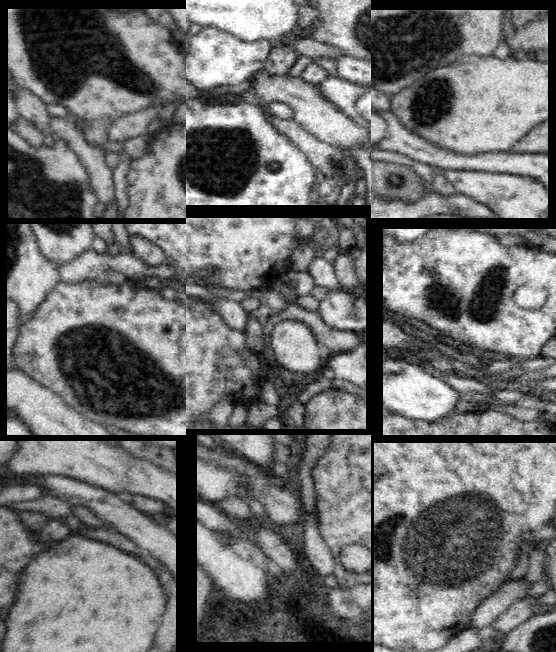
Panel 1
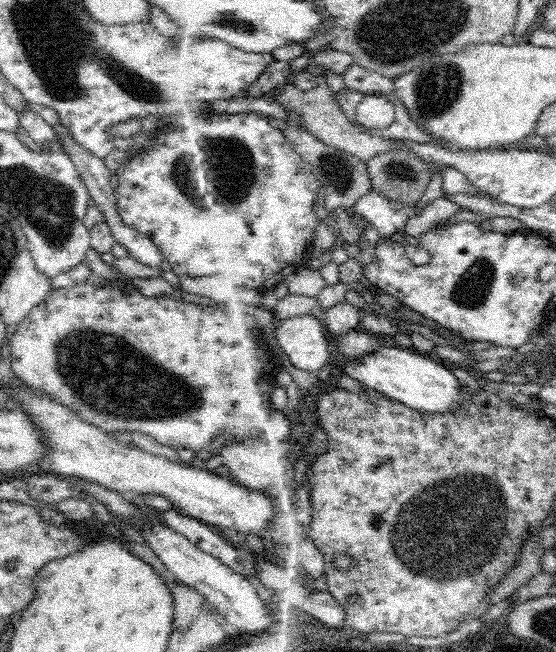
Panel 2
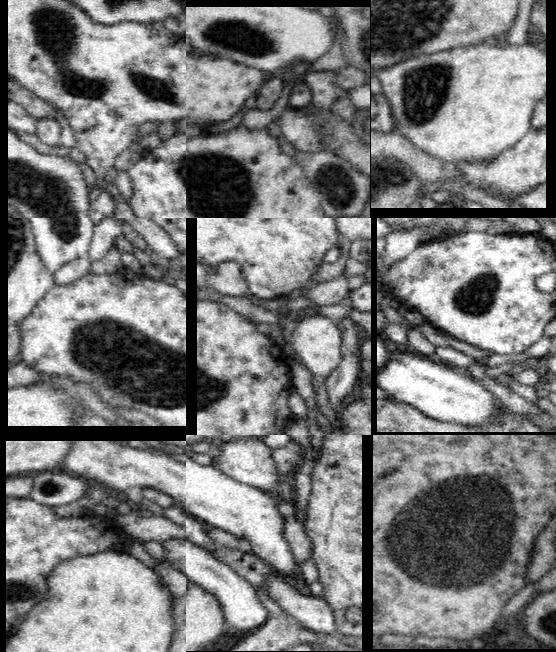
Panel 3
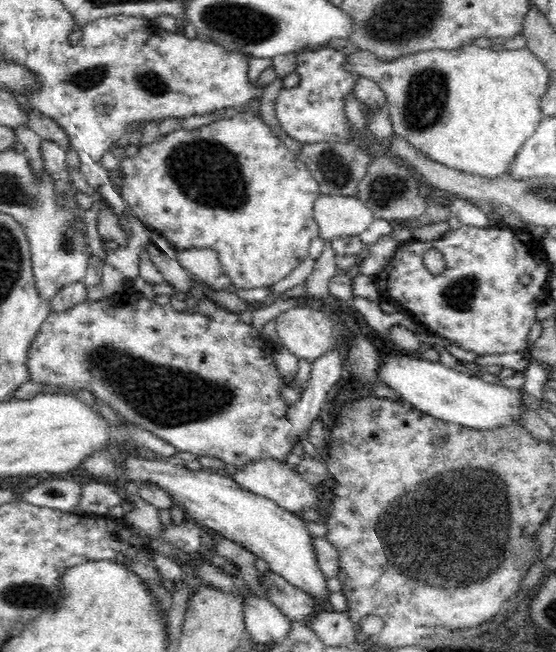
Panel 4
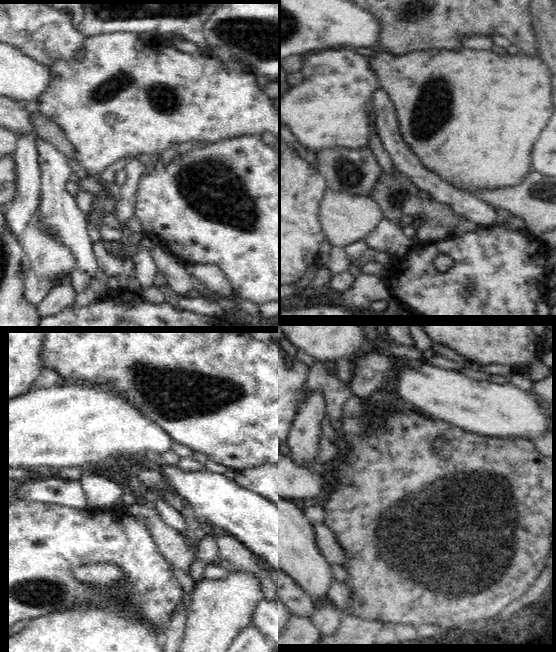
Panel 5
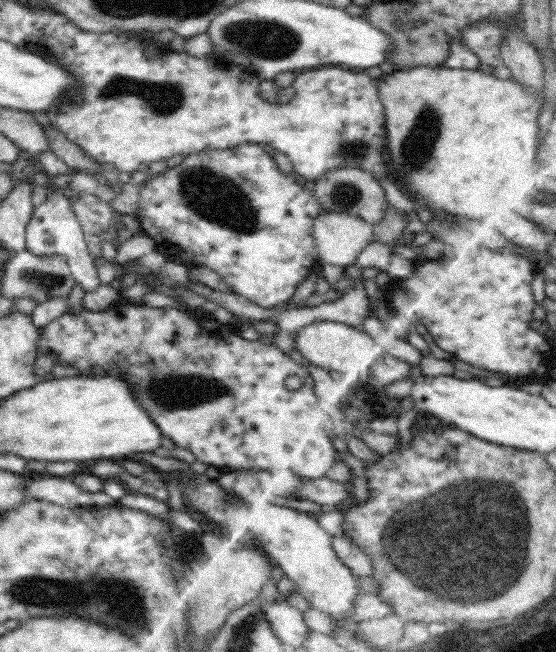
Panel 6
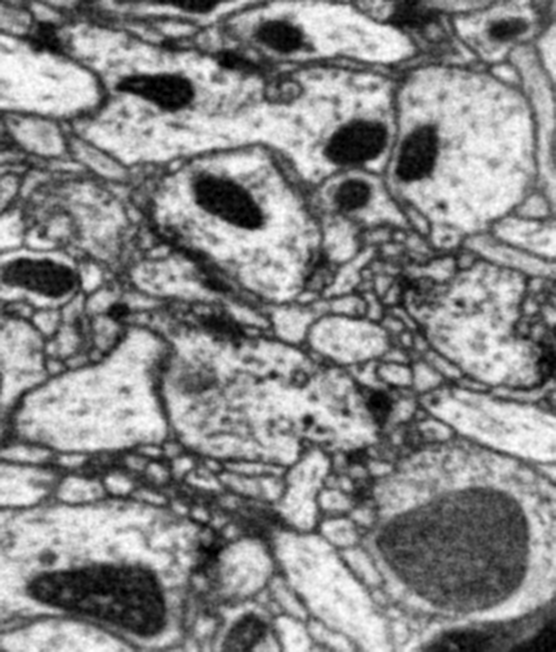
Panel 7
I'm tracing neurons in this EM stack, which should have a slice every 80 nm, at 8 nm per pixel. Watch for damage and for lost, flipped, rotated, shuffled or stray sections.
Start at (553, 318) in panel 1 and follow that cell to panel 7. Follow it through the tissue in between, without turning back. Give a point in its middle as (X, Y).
(471, 320)

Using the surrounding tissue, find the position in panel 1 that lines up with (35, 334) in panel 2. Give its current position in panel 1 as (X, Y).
(41, 334)

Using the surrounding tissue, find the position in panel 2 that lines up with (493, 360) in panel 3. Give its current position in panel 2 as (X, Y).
(486, 358)

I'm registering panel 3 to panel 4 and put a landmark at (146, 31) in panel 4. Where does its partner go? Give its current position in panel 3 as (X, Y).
(160, 41)

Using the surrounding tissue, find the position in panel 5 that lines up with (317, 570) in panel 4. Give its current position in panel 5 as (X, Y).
(306, 551)

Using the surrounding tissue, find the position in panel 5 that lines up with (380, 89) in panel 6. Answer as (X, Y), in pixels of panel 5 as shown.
(386, 74)

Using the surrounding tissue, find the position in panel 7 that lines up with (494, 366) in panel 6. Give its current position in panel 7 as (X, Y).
(490, 370)

